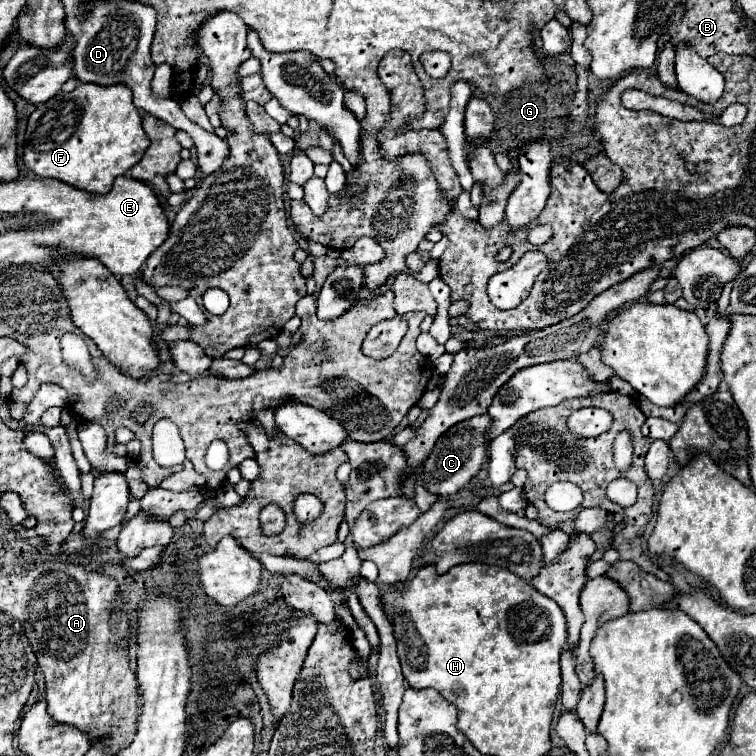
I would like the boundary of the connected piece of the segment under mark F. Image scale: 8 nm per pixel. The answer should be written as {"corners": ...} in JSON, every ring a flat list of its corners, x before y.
{"corners":[[80,84,72,92,60,92,52,100,38,104,28,118,26,140,24,140,24,164,40,178,56,178,78,190,108,194,116,176,126,174,148,148,150,138,142,128,140,114,132,104,132,92,128,88,100,88,98,84]]}

